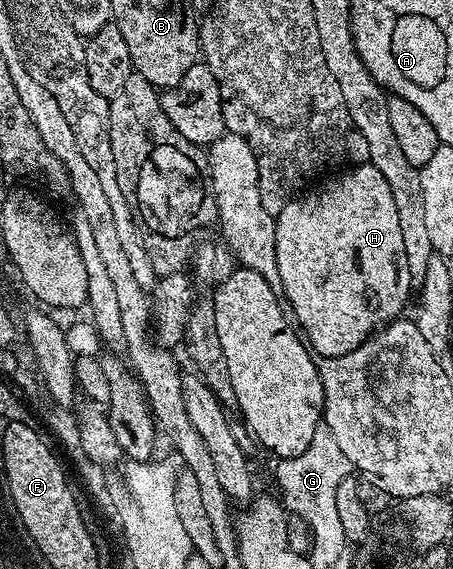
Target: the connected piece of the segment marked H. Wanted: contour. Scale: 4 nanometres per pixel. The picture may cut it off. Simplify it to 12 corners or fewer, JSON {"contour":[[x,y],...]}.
{"contour":[[354,164],[275,219],[283,300],[318,357],[415,285],[387,178]]}

